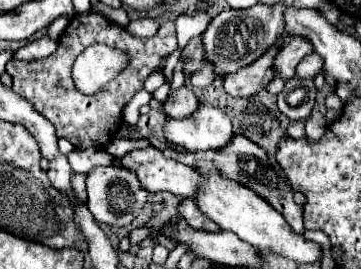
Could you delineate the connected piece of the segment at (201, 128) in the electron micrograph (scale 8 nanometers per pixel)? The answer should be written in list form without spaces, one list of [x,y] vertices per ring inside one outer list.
[[[200,103],[198,109],[182,121],[168,119],[162,131],[166,141],[186,147],[188,151],[222,149],[234,135],[228,115],[210,103]]]

